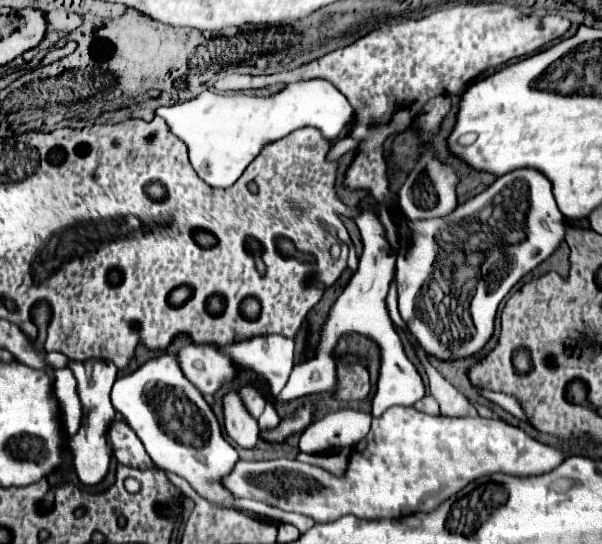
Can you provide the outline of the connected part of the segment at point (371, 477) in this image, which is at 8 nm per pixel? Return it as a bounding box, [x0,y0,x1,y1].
[223,407,569,523]

